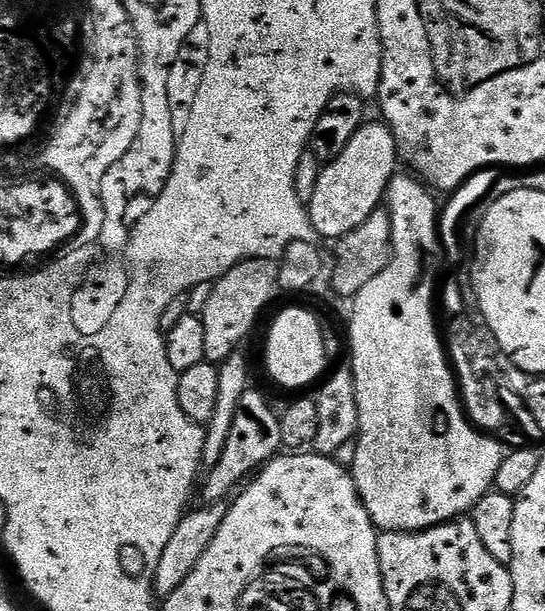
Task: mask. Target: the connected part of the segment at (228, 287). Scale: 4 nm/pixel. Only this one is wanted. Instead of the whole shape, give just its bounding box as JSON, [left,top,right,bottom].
[200,257,279,363]

